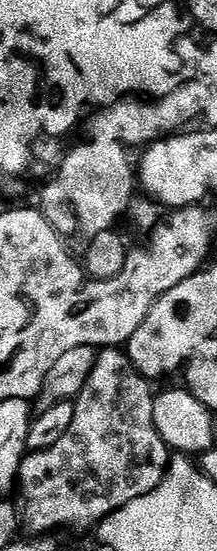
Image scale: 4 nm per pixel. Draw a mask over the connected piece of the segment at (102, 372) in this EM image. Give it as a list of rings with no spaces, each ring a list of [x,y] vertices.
[[[103,347],[96,352],[93,371],[89,371],[89,379],[85,379],[85,387],[74,400],[75,414],[73,415],[73,423],[69,423],[69,431],[65,431],[65,435],[61,435],[61,439],[57,439],[57,443],[53,443],[53,447],[28,452],[19,468],[17,493],[19,489],[20,498],[18,497],[18,500],[21,502],[21,525],[26,532],[27,529],[31,532],[28,534],[51,535],[59,531],[55,529],[91,529],[94,525],[96,528],[110,513],[125,507],[125,503],[133,503],[133,499],[141,499],[141,495],[149,495],[149,491],[153,491],[161,484],[163,477],[167,474],[169,450],[167,444],[161,439],[161,435],[157,435],[157,427],[153,423],[155,393],[153,388],[151,389],[151,385],[152,382],[148,378],[142,377],[135,370],[133,363],[122,348]]]

